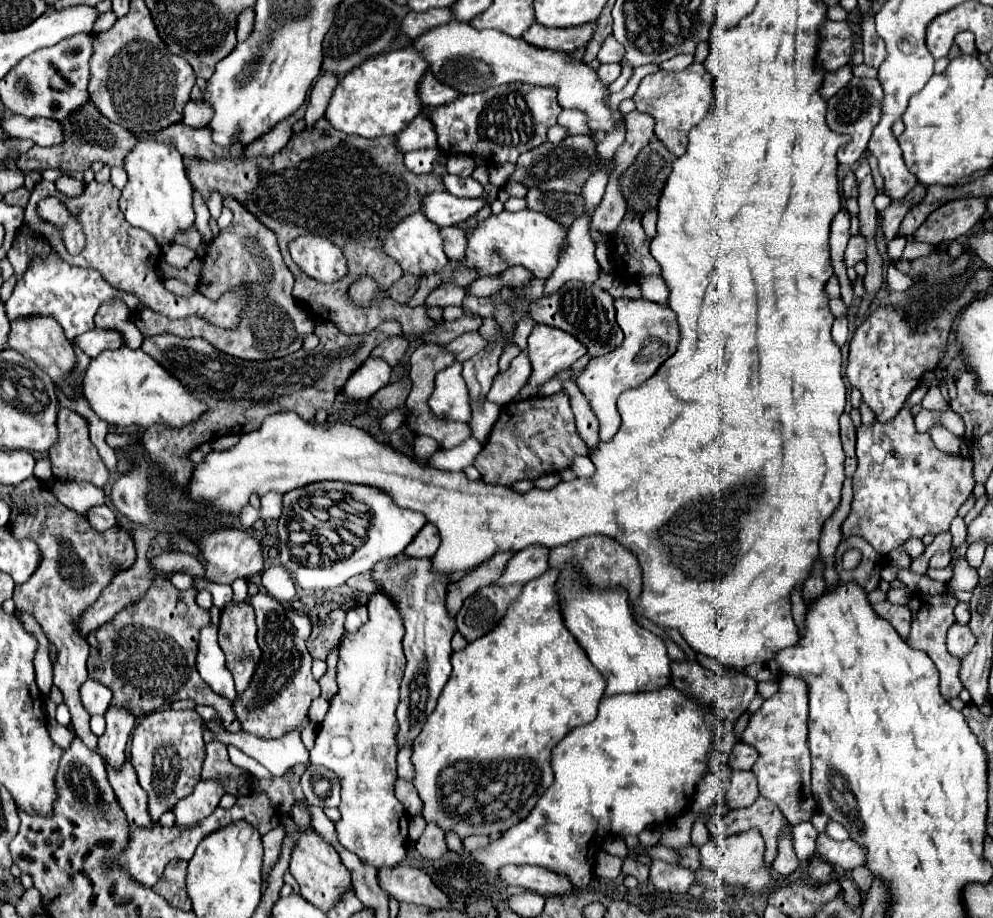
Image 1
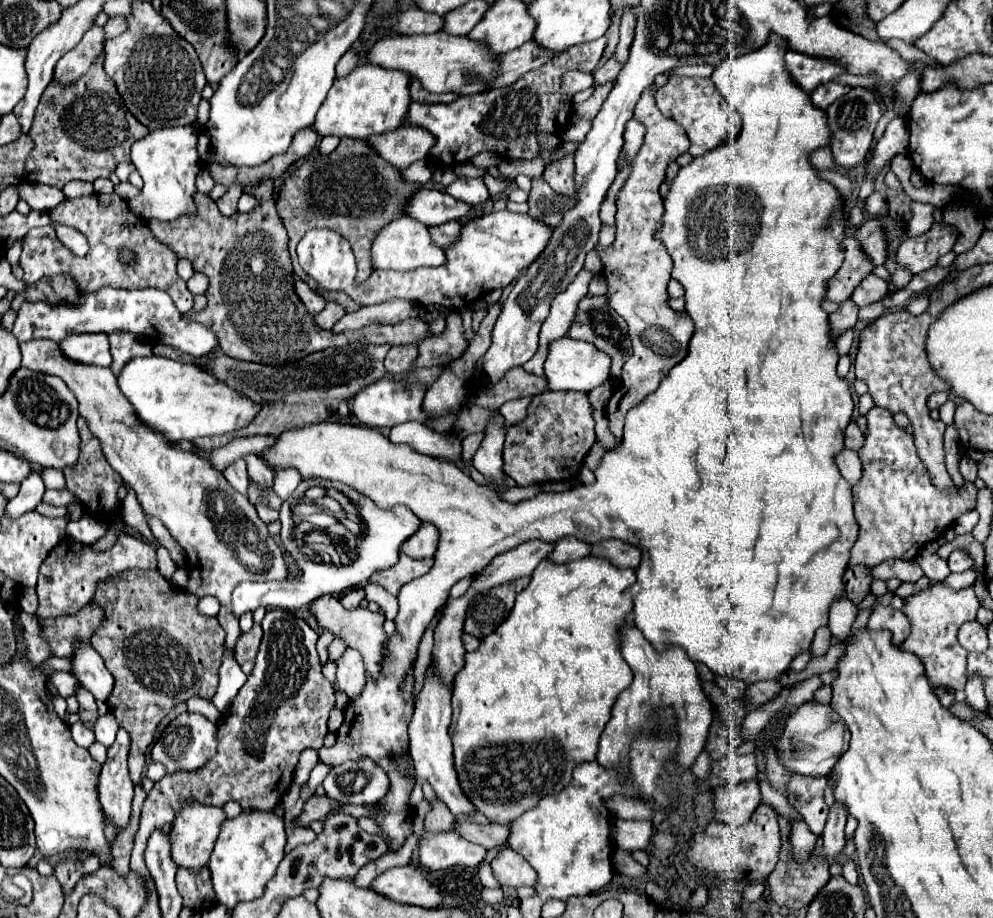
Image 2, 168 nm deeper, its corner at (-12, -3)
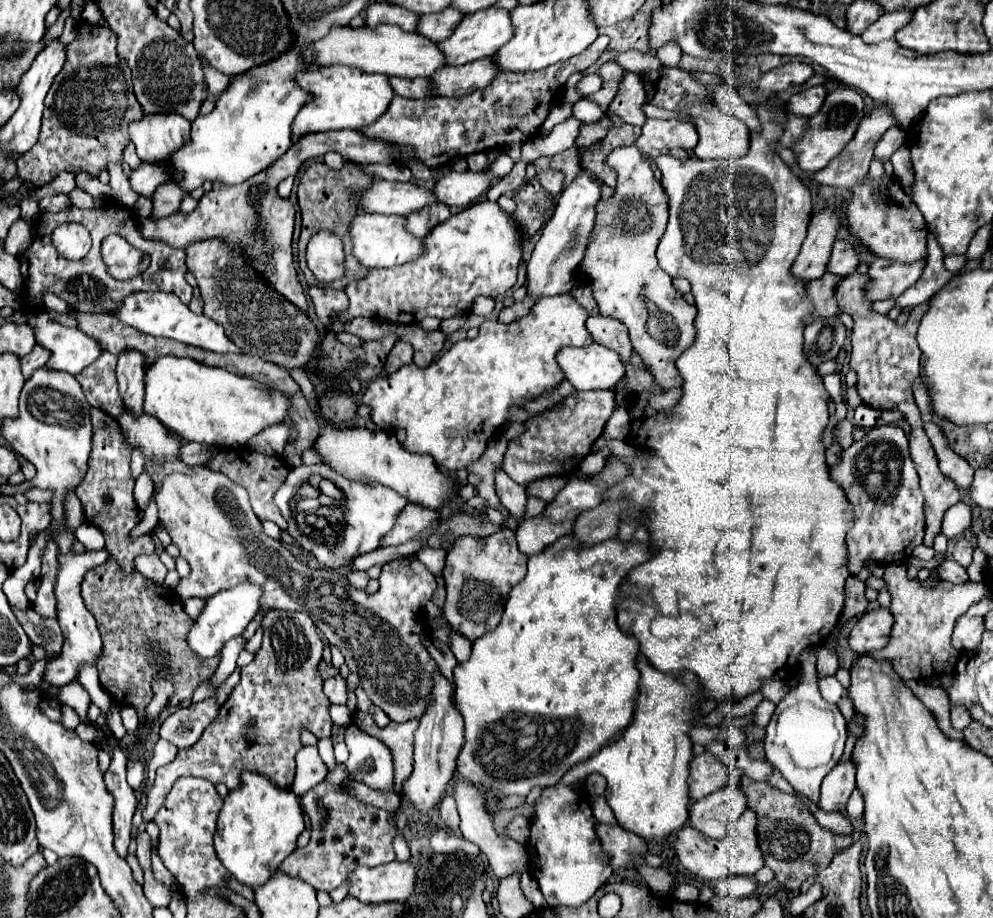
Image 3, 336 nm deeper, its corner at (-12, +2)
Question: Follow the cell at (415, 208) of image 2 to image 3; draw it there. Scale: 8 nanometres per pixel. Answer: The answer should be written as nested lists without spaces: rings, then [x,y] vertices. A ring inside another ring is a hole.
[[[374,181],[372,187],[362,193],[360,207],[368,213],[382,215],[402,215],[408,217],[414,211],[440,203],[432,189],[420,187],[416,183],[396,183],[396,181]]]

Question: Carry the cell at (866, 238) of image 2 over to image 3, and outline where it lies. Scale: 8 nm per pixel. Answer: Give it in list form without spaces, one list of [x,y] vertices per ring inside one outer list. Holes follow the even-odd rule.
[[[836,241],[832,249],[832,257],[828,261],[828,271],[836,275],[852,275],[856,273],[860,263],[858,251],[848,241]]]

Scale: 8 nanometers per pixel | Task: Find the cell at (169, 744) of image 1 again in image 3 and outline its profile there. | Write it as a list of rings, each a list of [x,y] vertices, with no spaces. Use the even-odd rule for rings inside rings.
[[[214,699],[180,707],[170,717],[166,717],[166,721],[160,725],[160,739],[170,741],[178,749],[188,749],[200,739],[204,727],[212,723],[216,711],[218,711],[218,703]]]

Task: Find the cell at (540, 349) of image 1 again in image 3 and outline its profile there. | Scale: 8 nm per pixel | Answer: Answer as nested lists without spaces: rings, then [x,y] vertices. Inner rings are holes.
[[[600,343],[584,345],[580,349],[560,349],[556,353],[556,363],[566,381],[578,391],[612,389],[624,375],[620,357]]]

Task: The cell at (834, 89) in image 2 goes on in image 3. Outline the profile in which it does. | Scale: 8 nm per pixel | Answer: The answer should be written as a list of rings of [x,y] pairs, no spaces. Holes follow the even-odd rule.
[[[810,87],[788,99],[788,111],[800,117],[812,117],[818,113],[826,97],[826,87]]]

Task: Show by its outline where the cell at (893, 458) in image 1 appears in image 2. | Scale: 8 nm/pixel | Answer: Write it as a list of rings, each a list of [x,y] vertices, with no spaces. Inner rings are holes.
[[[874,406],[868,414],[868,436],[864,446],[860,448],[858,456],[862,462],[862,478],[856,486],[852,486],[852,498],[854,498],[854,514],[860,524],[860,536],[856,544],[852,546],[850,564],[848,566],[876,566],[888,558],[900,558],[900,560],[914,560],[916,552],[920,552],[928,540],[936,540],[940,534],[946,532],[948,526],[954,524],[954,520],[964,514],[966,510],[976,506],[976,486],[966,482],[964,488],[958,488],[954,494],[940,492],[936,486],[932,486],[930,476],[926,472],[926,466],[918,458],[918,452],[914,448],[914,438],[896,422],[892,420],[892,414],[888,414],[884,408]]]

